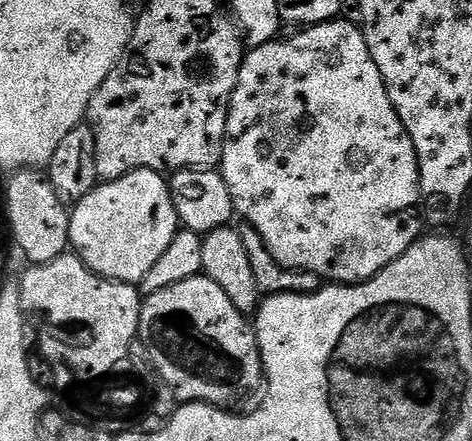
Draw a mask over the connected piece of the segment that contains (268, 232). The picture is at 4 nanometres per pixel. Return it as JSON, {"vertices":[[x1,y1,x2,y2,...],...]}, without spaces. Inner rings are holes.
{"vertices":[[347,19,322,21,320,25,312,25,296,33,299,34,288,41,276,39,267,45,256,45,244,56,237,87,231,96,231,114,227,117,227,134,223,140,221,172,225,187,229,187,236,214,240,218,243,216,242,220,252,225,257,235,261,235,269,255,273,255,278,265,312,273,331,283,358,285,360,281,368,281,389,267,389,263,396,261,421,236,419,221,411,210,421,201,417,151,413,147,413,139,409,139,409,131,405,131,389,99,385,79,381,79,381,71,377,71,377,63,373,63,373,55,369,55,365,35,358,24]]}

